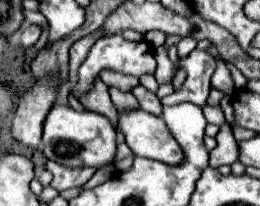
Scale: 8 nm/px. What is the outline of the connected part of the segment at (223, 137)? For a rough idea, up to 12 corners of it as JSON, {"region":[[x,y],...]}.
{"region":[[230,124],[216,134],[218,146],[210,152],[210,166],[234,164],[238,146]]}

